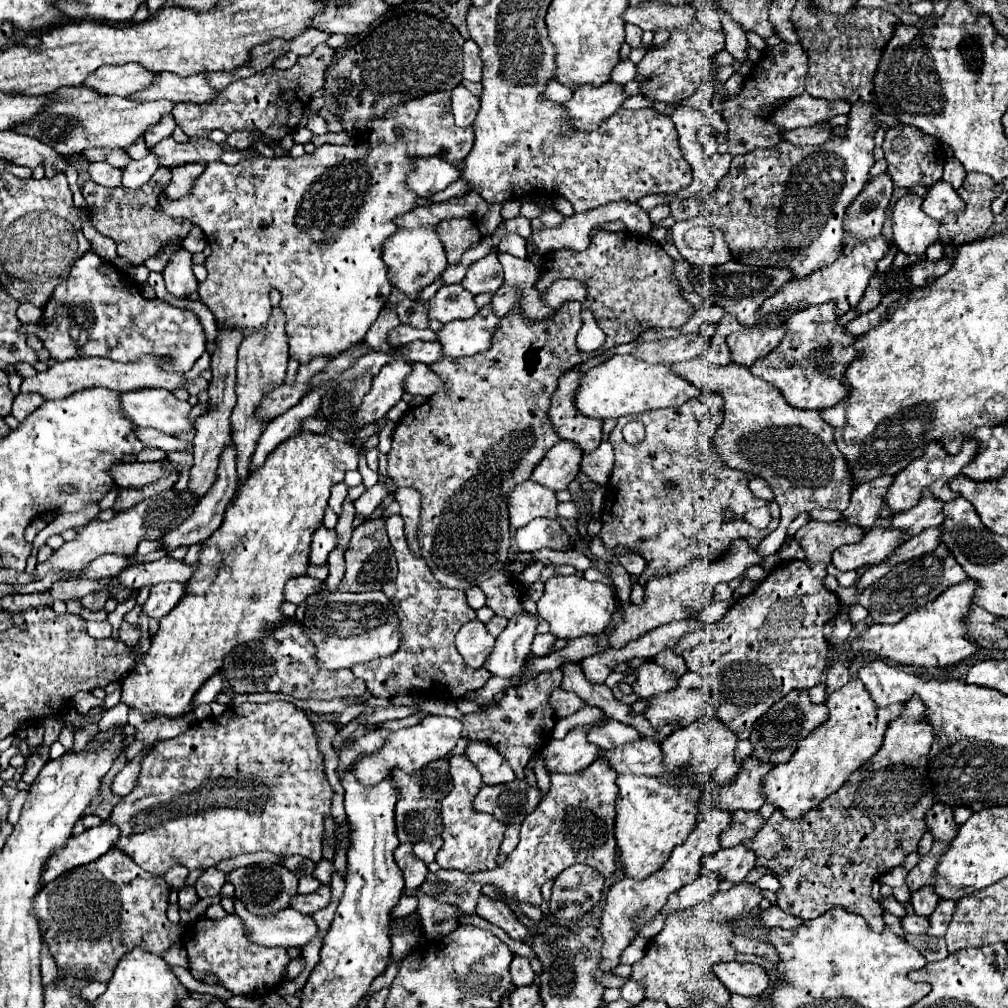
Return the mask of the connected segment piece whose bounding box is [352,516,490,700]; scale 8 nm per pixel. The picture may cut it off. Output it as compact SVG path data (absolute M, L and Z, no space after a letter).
M390 516L386 520L386 532L398 560L398 576L382 588L384 594L396 604L400 616L400 648L388 658L358 664L356 668L352 668L352 672L356 678L362 678L368 690L378 698L392 698L396 694L396 688L416 688L422 696L434 696L442 700L460 698L466 692L482 688L490 678L490 672L484 668L466 668L462 656L454 646L456 632L462 624L474 620L476 612L466 602L464 590L440 586L426 562L418 556L412 556L402 526L404 524L400 516Z

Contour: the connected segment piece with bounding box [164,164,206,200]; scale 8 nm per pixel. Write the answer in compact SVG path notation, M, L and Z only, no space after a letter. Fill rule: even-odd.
M184 164L172 170L172 180L170 184L164 188L164 194L172 200L178 200L182 196L186 196L192 186L196 184L198 176L204 172L206 164Z

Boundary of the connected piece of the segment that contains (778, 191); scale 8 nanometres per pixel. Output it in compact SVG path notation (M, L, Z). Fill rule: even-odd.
M856 102L852 104L852 110L850 110L850 122L848 122L848 132L844 138L838 138L834 136L832 140L828 140L826 144L822 146L794 146L790 142L780 142L776 148L758 148L758 150L752 150L744 156L736 156L732 158L732 164L730 164L730 172L718 182L718 188L708 196L708 200L696 196L696 198L690 198L690 200L676 200L670 204L672 208L672 216L676 222L680 220L688 220L696 214L702 214L706 220L708 220L708 226L714 226L718 230L722 230L724 234L724 242L728 244L734 260L740 260L744 264L752 264L752 266L788 266L792 268L794 272L794 278L804 278L808 276L810 272L816 272L818 268L822 266L828 266L832 264L840 254L842 254L842 240L844 240L844 214L846 214L846 208L856 200L856 196L864 190L864 186L870 182L870 168L874 164L874 156L872 156L872 150L874 150L874 132L880 128L880 120L876 120L876 114L880 114L880 106L878 102ZM854 108L858 110L858 118L854 118Z

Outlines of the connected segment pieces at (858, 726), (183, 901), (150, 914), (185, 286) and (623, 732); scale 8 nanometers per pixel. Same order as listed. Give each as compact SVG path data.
M852 680L834 690L826 700L826 706L830 710L828 720L798 742L798 748L788 762L778 764L772 772L768 772L768 778L764 778L766 802L784 810L792 820L800 818L802 812L814 808L826 796L836 792L854 770L868 762L880 750L888 724L906 708L904 702L890 704L886 708L876 706L860 680Z
M184 886L184 888L178 892L178 906L184 908L184 910L190 910L198 900L200 900L200 898L198 898L194 886Z
M112 848L112 852L106 852L104 856L100 856L100 860L78 866L44 884L40 896L36 896L36 918L40 920L42 936L50 946L50 954L54 956L58 970L66 970L72 976L86 978L86 968L90 968L96 980L108 982L114 974L118 960L126 956L132 948L142 946L144 950L152 950L154 954L162 956L172 944L178 944L182 940L184 928L182 924L172 924L166 918L170 886L166 884L166 898L162 898L162 882L162 876L144 872L124 852Z
M182 248L168 260L168 264L162 272L166 290L176 298L188 298L188 294L196 292L196 288L198 288L190 258L192 258L192 254Z
M608 718L608 724L604 724L598 730L592 730L588 734L588 740L592 740L594 744L598 744L604 750L614 750L622 744L630 744L640 738L642 738L640 732L636 732L634 728L630 728L626 724L618 724L616 720L610 720L610 718Z

